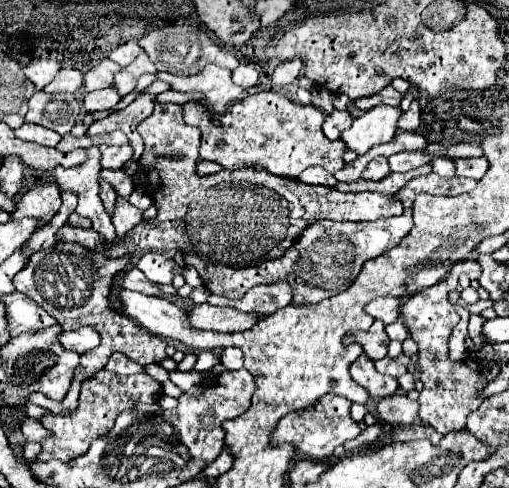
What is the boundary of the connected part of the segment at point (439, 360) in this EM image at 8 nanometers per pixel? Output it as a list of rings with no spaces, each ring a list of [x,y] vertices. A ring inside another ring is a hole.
[[[466,259],[456,263],[440,283],[418,291],[402,305],[400,311],[404,325],[410,331],[410,337],[418,343],[418,363],[422,369],[420,381],[424,383],[424,389],[420,391],[420,399],[418,399],[420,417],[442,435],[464,429],[468,413],[482,403],[482,397],[478,397],[478,393],[486,385],[486,381],[478,375],[478,371],[472,371],[464,363],[452,363],[448,359],[448,335],[452,327],[458,323],[458,313],[454,311],[454,305],[450,303],[448,295],[458,287],[458,277],[462,273],[468,275],[470,279],[478,279],[480,265],[476,263],[476,259]]]

